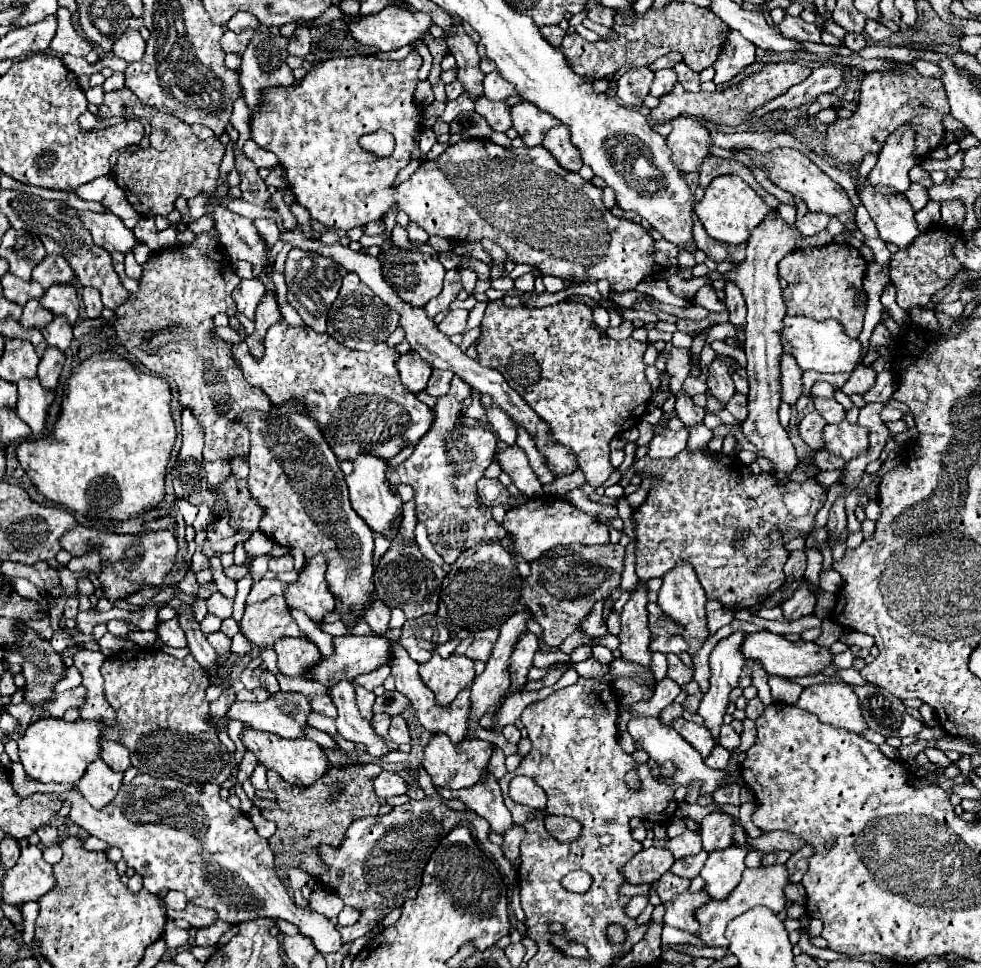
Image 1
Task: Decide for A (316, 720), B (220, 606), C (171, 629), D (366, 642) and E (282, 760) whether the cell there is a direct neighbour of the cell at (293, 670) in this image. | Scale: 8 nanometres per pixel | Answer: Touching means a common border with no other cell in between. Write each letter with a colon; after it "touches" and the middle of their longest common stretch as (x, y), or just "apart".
A: apart
B: apart
C: apart
D: touches (312, 666)
E: apart

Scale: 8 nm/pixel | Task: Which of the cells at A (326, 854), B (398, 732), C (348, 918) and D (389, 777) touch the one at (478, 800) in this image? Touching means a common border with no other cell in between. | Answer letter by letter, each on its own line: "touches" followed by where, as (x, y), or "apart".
A: touches (483, 818)
B: apart
C: apart
D: apart

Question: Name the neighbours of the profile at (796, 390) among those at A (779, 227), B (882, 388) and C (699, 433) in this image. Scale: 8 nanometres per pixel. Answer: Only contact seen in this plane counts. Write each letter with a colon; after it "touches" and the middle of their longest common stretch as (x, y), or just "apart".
A: touches (780, 377)
B: apart
C: apart

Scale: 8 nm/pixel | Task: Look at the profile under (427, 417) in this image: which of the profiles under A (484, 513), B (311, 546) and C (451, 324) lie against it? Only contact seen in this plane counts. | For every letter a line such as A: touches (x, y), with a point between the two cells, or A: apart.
A: touches (429, 427)
B: touches (315, 420)
C: apart

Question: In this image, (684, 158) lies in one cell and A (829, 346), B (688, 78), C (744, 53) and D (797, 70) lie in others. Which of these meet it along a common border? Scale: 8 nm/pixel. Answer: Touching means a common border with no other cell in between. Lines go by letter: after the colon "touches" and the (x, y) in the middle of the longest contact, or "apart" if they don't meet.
A: apart
B: apart
C: apart
D: touches (686, 115)

